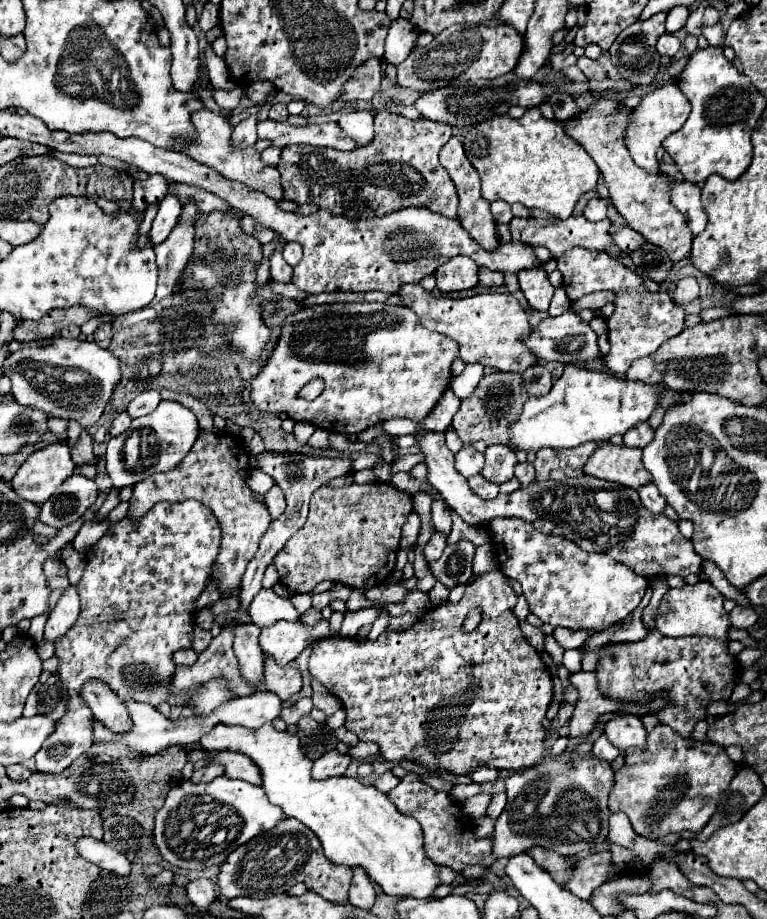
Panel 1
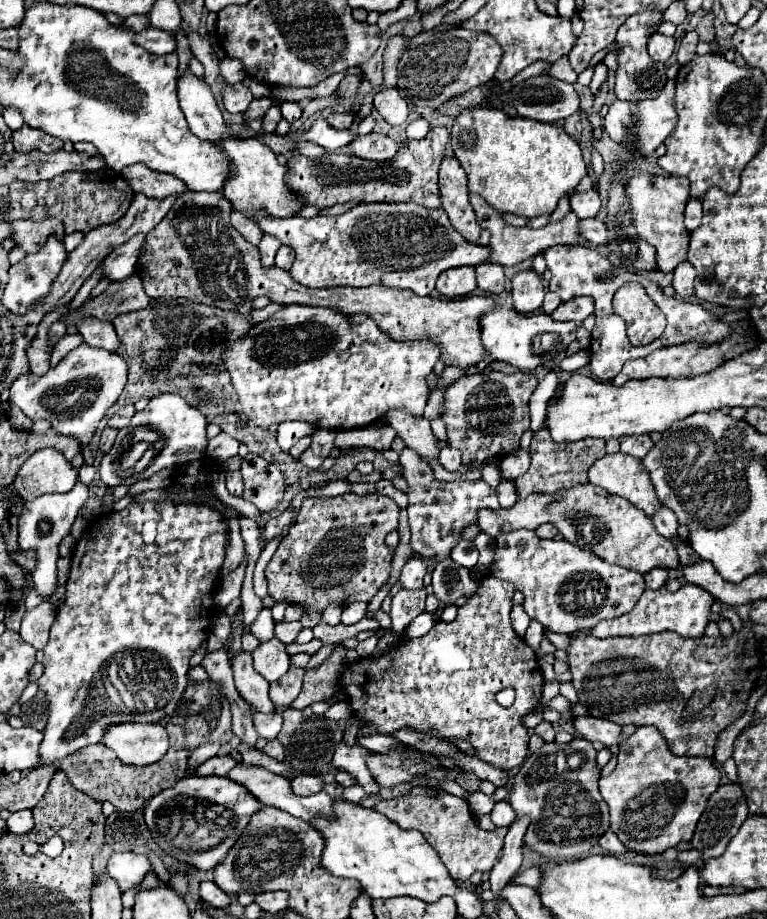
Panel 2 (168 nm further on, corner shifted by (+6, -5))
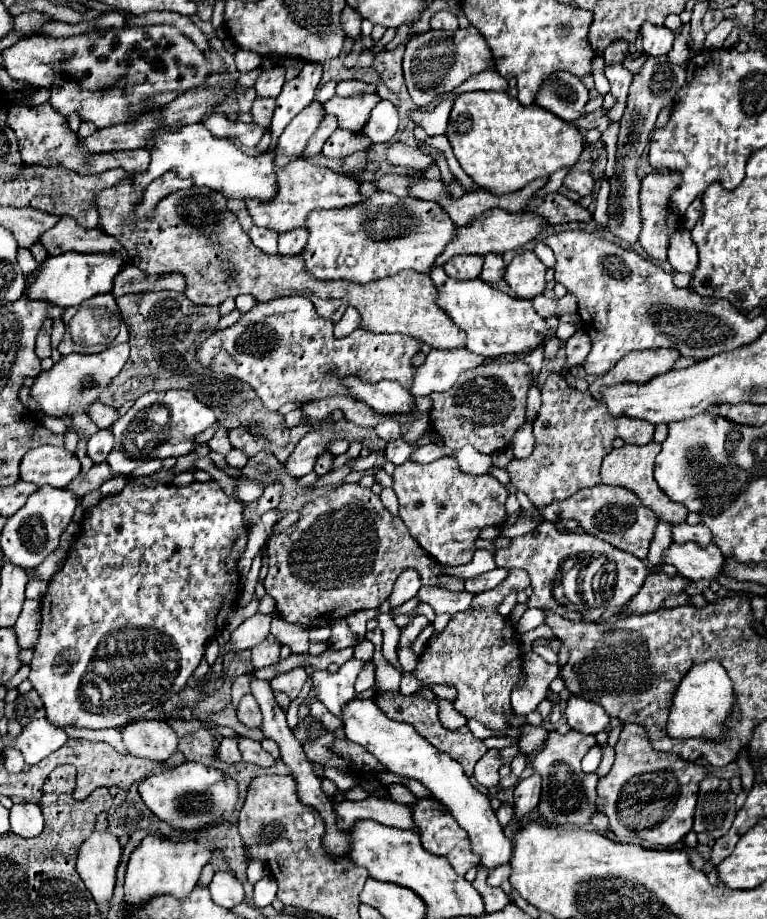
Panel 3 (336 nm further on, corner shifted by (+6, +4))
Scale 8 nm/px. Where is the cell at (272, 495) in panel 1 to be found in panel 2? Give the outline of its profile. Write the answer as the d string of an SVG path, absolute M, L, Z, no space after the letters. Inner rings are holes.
M248 452L242 460L240 474L244 478L242 498L256 504L262 512L270 512L280 506L284 498L284 474L274 464Z

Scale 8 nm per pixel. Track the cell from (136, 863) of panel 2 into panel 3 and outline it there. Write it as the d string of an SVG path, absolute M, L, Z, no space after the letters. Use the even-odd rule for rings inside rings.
M146 835L128 861L124 883L126 903L142 903L154 895L174 895L178 899L188 897L188 893L196 887L202 869L210 863L212 851L212 847L196 841L172 841L158 835Z

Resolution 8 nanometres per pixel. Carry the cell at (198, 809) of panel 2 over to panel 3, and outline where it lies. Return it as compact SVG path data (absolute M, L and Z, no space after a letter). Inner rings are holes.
M182 763L174 769L152 773L138 785L138 793L158 819L186 831L204 827L210 819L230 815L238 799L236 781L230 779L230 775L200 763Z

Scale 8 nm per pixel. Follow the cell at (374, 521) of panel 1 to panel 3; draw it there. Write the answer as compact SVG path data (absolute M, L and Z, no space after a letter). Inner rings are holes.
M352 483L306 503L300 509L300 519L288 531L268 539L268 577L264 589L276 601L276 611L284 621L314 629L334 625L332 621L344 619L354 611L380 607L388 599L398 575L406 569L418 571L422 585L428 587L438 587L440 577L448 575L434 559L430 559L430 555L426 555L426 551L422 551L422 547L418 547L404 522L398 516L390 515L378 495Z

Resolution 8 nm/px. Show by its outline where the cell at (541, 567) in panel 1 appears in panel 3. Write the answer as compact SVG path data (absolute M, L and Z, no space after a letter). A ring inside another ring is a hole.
M540 523L534 531L512 539L512 545L496 551L496 565L506 569L524 569L532 579L532 597L524 603L524 607L538 607L544 611L554 611L570 621L600 621L602 615L616 615L626 603L640 591L646 579L644 563L616 549L614 545L580 531L558 531L554 523ZM568 565L586 565L578 573L578 587L570 591L564 585L564 569Z

